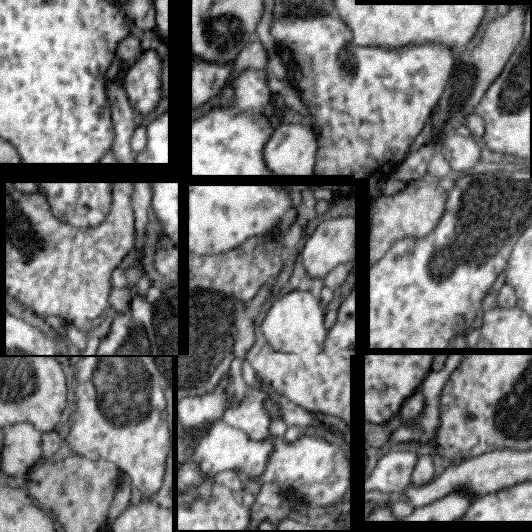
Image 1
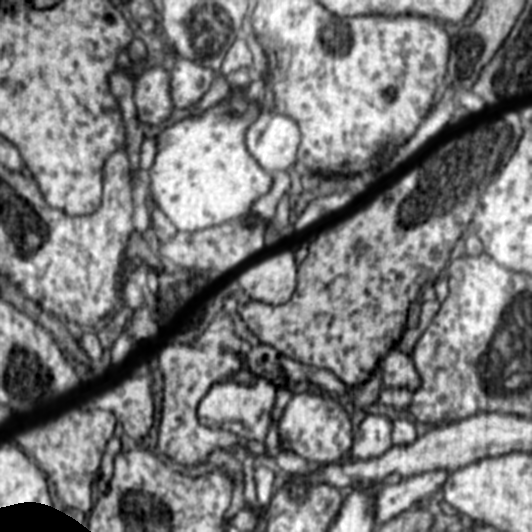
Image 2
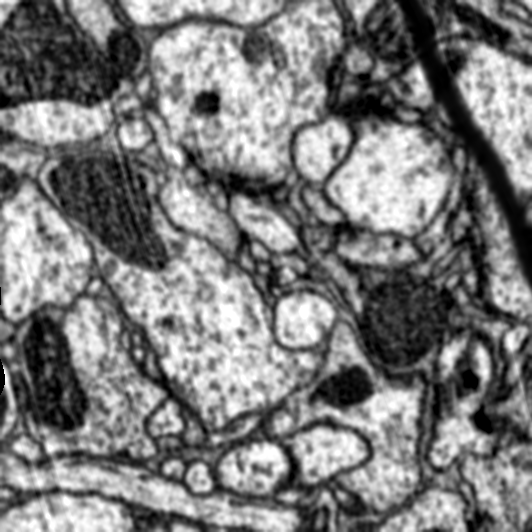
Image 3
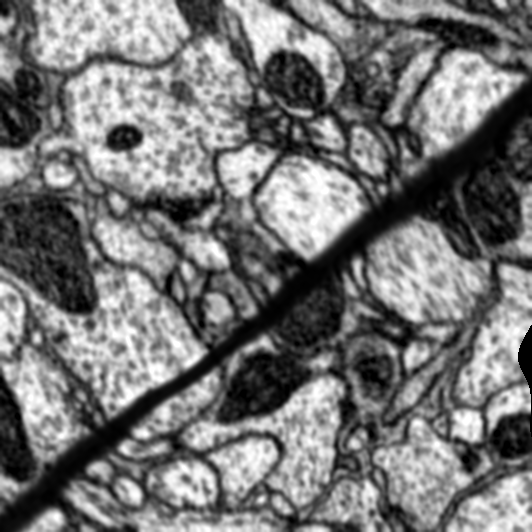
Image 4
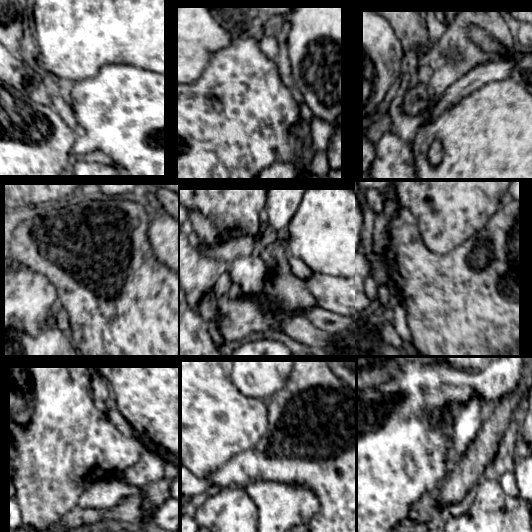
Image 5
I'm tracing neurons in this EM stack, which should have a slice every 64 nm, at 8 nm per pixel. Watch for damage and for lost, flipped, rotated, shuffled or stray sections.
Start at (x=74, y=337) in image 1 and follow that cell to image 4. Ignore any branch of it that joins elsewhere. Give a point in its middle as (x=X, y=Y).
(x=420, y=350)

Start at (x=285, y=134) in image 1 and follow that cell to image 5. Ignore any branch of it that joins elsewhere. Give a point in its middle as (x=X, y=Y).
(x=284, y=194)

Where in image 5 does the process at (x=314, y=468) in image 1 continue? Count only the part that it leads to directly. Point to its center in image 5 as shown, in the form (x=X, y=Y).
(x=232, y=513)

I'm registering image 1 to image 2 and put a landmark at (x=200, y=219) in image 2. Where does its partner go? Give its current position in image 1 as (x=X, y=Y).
(x=210, y=243)

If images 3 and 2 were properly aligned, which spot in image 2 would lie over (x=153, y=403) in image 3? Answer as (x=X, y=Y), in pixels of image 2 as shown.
(x=414, y=360)

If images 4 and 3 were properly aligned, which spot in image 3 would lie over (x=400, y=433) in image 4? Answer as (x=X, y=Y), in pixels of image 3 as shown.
(x=494, y=440)

